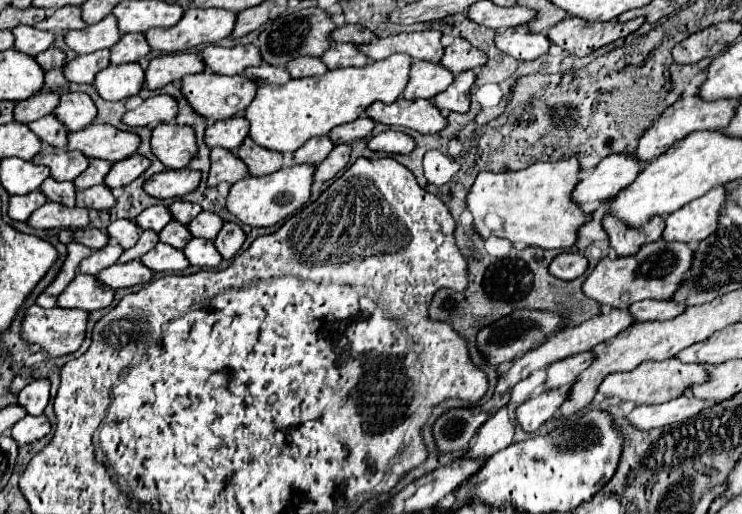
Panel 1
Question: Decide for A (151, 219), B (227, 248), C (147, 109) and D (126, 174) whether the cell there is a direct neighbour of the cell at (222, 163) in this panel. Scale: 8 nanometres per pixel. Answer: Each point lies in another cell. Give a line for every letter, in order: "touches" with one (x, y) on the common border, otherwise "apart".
A: apart
B: apart
C: apart
D: apart

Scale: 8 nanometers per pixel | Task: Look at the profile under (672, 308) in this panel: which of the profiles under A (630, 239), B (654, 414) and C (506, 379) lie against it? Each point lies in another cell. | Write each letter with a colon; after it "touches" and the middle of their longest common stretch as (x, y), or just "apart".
A: apart
B: apart
C: touches (632, 314)

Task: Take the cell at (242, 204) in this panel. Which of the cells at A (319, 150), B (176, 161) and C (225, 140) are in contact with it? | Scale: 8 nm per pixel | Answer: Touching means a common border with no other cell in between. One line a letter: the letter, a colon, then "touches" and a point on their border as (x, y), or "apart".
A: touches (305, 164)
B: apart
C: apart

